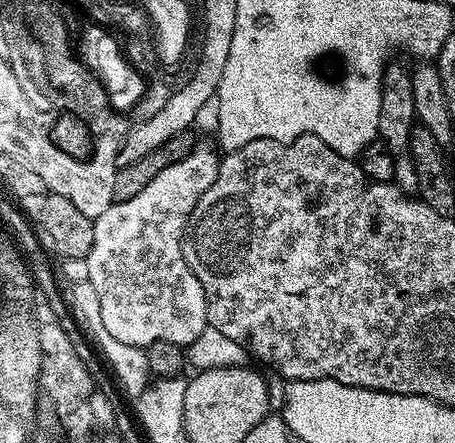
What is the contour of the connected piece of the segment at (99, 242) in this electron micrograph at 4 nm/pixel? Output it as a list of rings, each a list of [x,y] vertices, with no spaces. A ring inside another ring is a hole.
[[[194,144],[186,157],[159,171],[159,175],[155,175],[155,179],[151,179],[143,191],[127,201],[114,202],[93,222],[91,251],[84,258],[83,266],[89,272],[89,285],[95,287],[95,295],[99,295],[99,315],[103,315],[103,324],[110,335],[119,339],[119,343],[144,347],[156,341],[166,341],[186,347],[194,343],[209,324],[205,292],[183,259],[181,239],[185,236],[189,217],[199,199],[203,199],[203,191],[207,191],[207,187],[211,187],[219,175],[221,157],[218,150],[210,145]]]

